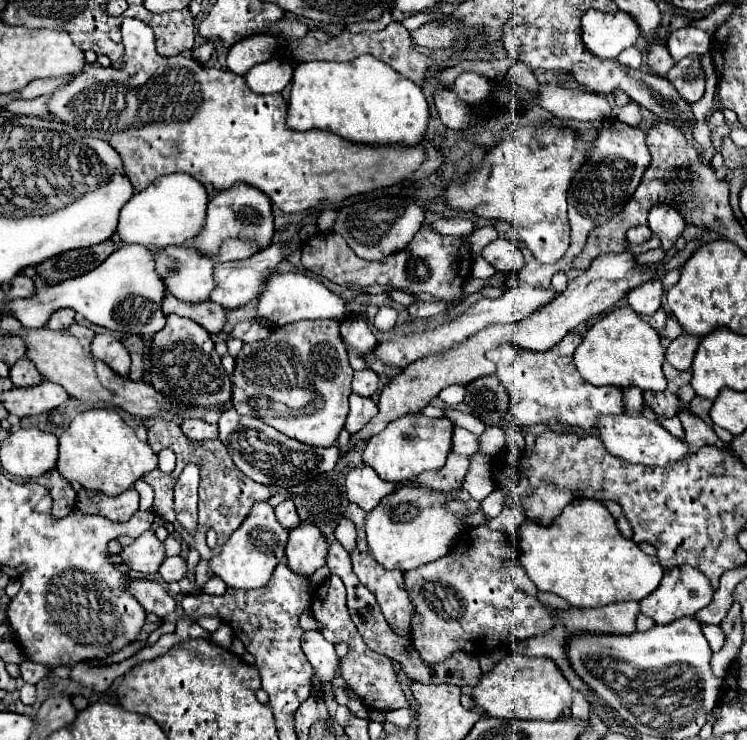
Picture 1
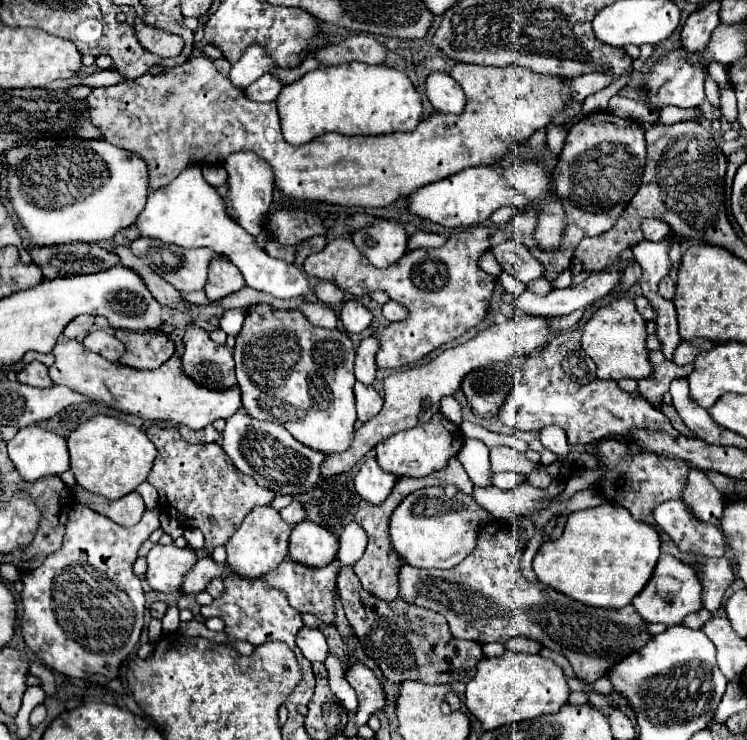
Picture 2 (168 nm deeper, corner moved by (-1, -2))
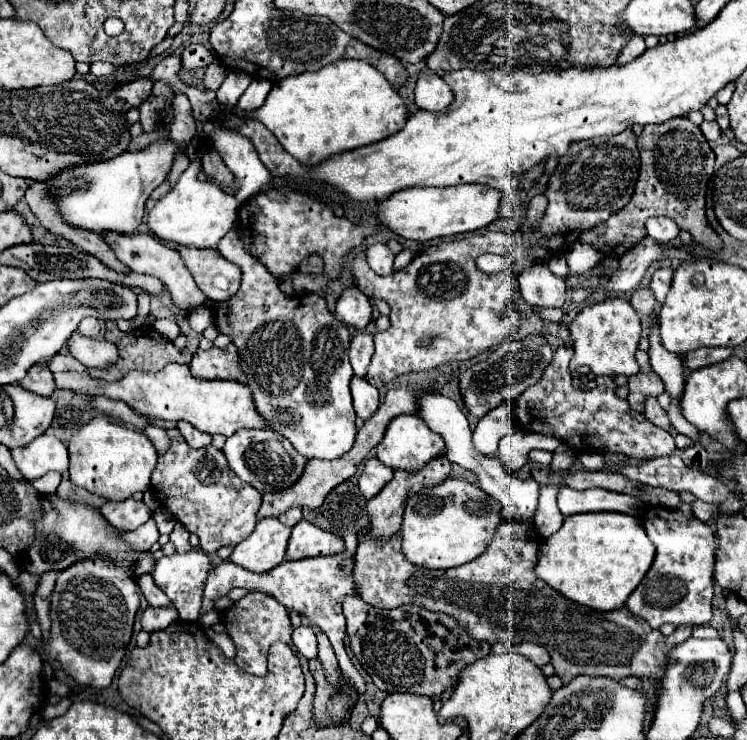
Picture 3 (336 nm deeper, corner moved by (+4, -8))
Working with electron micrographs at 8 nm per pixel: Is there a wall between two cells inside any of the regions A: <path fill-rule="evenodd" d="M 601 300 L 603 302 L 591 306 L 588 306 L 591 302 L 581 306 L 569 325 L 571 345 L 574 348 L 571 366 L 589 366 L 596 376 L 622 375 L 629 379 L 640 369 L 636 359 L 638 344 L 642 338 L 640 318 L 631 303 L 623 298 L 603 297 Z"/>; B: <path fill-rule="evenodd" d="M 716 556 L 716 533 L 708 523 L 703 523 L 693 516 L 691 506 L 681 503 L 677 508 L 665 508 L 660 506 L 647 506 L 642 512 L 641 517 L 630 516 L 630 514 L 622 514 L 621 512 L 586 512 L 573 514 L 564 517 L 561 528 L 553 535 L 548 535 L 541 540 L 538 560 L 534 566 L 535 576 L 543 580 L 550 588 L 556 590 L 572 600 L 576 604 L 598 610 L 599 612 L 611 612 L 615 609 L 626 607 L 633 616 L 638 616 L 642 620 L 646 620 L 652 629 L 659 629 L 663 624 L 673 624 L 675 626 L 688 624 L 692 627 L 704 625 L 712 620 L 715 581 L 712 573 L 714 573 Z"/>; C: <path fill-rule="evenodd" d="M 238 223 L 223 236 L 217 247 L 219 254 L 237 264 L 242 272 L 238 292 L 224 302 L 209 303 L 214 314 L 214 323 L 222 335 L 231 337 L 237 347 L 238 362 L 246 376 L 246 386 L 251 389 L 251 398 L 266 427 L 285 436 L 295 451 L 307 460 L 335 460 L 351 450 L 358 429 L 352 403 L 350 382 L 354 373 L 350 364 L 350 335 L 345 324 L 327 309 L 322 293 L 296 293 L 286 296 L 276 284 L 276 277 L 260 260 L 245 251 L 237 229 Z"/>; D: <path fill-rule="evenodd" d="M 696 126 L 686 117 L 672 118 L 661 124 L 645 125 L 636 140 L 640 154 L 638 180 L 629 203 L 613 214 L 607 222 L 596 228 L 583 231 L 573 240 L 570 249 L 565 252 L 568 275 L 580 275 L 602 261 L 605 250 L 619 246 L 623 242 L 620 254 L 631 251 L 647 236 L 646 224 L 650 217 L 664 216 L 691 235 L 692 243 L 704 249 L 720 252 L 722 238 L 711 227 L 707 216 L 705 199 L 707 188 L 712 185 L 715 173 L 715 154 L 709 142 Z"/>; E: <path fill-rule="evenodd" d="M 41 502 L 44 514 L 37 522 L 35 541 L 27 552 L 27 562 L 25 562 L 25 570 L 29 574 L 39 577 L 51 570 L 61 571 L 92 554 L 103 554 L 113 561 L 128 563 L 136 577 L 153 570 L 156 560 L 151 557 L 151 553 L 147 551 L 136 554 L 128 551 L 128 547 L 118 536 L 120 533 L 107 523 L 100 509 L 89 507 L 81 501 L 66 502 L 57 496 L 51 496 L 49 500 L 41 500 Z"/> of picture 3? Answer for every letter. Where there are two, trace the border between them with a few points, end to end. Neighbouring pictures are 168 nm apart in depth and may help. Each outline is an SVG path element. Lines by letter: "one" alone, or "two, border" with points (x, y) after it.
A: one
B: two, border (640, 517), (646, 536), (654, 546), (655, 552), (651, 565), (624, 601), (624, 606)
C: one
D: two, border (575, 239), (590, 244), (604, 254)
E: one

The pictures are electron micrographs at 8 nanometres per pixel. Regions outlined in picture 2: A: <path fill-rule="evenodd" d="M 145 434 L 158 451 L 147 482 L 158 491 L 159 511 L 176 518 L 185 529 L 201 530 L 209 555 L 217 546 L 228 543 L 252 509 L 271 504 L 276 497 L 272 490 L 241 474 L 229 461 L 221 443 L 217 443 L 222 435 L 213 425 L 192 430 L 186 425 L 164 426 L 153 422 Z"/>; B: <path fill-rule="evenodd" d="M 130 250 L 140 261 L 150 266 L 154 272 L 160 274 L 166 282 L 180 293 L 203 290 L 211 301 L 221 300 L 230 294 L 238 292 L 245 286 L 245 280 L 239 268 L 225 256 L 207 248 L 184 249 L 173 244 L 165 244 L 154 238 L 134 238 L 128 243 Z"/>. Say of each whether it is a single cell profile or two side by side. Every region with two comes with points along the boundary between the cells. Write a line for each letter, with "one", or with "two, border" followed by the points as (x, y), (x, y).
A: two, border (179, 425), (178, 431), (180, 435), (190, 443), (216, 442)
B: two, border (216, 255), (209, 260), (203, 289)

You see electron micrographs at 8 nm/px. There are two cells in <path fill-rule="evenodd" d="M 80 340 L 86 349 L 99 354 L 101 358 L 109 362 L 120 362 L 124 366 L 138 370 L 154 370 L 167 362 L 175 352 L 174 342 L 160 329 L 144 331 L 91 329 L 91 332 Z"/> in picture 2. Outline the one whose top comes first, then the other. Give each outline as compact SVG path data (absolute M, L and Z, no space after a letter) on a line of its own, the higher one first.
M91 329L80 340L86 349L109 362L119 362L119 358L124 355L125 346L112 330Z
M115 329L115 336L125 346L120 364L138 370L154 370L174 355L174 342L158 330L130 331Z

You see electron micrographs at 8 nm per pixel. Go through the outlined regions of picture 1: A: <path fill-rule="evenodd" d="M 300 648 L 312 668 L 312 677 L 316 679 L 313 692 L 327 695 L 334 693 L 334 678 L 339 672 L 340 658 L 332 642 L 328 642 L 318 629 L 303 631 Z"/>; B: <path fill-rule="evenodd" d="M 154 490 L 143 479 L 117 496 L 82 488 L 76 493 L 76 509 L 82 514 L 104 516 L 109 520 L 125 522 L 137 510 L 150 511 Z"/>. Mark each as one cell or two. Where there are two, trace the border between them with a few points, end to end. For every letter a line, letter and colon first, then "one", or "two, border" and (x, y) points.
A: one
B: two, border (131, 487), (138, 494), (139, 509)

